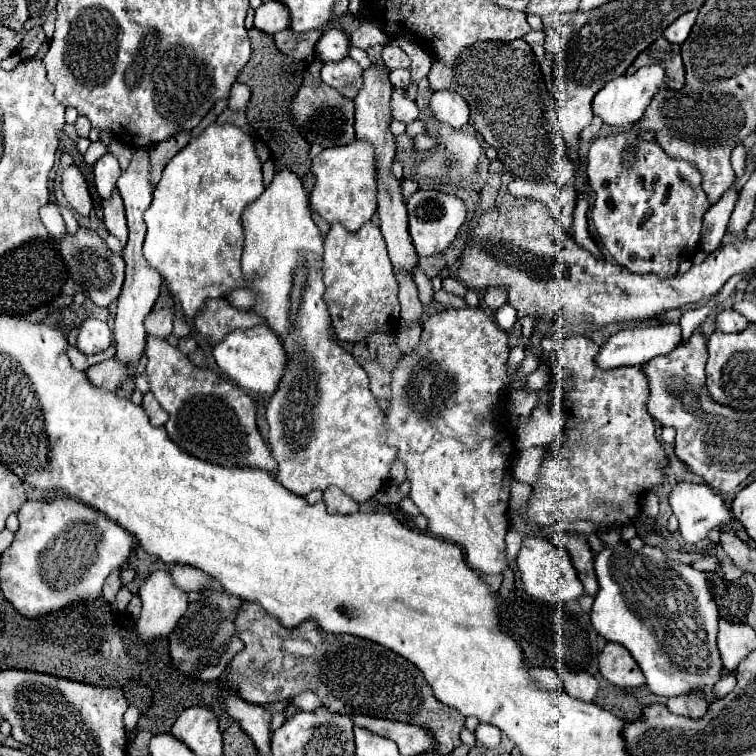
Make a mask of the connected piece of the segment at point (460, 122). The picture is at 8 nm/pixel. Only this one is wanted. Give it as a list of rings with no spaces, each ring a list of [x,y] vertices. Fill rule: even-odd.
[[[434,91],[430,97],[430,113],[434,115],[434,119],[454,129],[464,127],[470,119],[470,109],[466,101],[452,91]]]

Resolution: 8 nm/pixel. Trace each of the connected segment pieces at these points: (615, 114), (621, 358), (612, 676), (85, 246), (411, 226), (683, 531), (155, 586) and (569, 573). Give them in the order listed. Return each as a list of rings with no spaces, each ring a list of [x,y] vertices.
[[[648,65],[648,67],[640,67],[634,75],[622,75],[616,77],[612,81],[608,81],[594,97],[592,101],[592,109],[598,117],[602,117],[602,121],[610,127],[628,127],[634,125],[642,119],[646,107],[652,101],[652,95],[656,95],[660,91],[660,87],[664,85],[664,67],[662,65]]]
[[[660,323],[660,325],[638,325],[638,327],[626,327],[614,333],[596,355],[596,365],[602,369],[614,369],[622,365],[642,365],[650,361],[656,355],[664,355],[672,351],[680,343],[680,325],[672,323]]]
[[[606,643],[606,647],[600,653],[600,673],[604,679],[608,679],[612,685],[620,689],[630,687],[644,687],[644,675],[628,649],[624,649],[618,643]]]
[[[80,227],[76,231],[76,235],[66,235],[58,247],[64,257],[64,263],[70,269],[72,279],[88,293],[88,297],[96,305],[108,307],[112,301],[118,299],[118,295],[122,291],[122,283],[124,283],[124,259],[118,253],[110,251],[108,245],[104,243],[104,239],[98,237],[98,233],[94,229]]]
[[[418,189],[408,199],[408,231],[420,257],[428,257],[448,249],[464,219],[466,219],[466,207],[462,199],[458,199],[456,195],[448,195],[434,189]]]
[[[678,481],[668,495],[668,503],[680,521],[680,535],[688,543],[704,539],[710,529],[722,527],[732,519],[722,497],[704,483]]]
[[[154,571],[140,585],[138,595],[142,601],[142,613],[134,623],[138,637],[144,641],[168,637],[186,611],[186,593],[172,583],[168,571]]]
[[[528,537],[522,545],[522,549],[518,551],[516,565],[518,565],[520,577],[522,577],[524,591],[536,599],[542,599],[552,605],[560,605],[560,603],[576,600],[584,593],[584,587],[576,575],[576,569],[570,563],[566,551],[558,549],[556,545],[552,545],[546,539]]]

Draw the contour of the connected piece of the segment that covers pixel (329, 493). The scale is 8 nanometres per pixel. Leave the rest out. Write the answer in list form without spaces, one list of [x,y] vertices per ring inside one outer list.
[[[336,487],[324,491],[324,503],[328,507],[328,513],[356,513],[358,511],[358,503]]]

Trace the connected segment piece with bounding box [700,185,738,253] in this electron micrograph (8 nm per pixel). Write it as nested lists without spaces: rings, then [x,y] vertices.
[[[732,185],[732,189],[728,189],[728,193],[724,197],[720,197],[720,201],[706,211],[704,233],[702,233],[702,241],[700,241],[702,251],[712,253],[722,243],[726,227],[728,227],[728,217],[736,205],[736,197],[738,197],[738,189],[736,189],[736,185]]]

